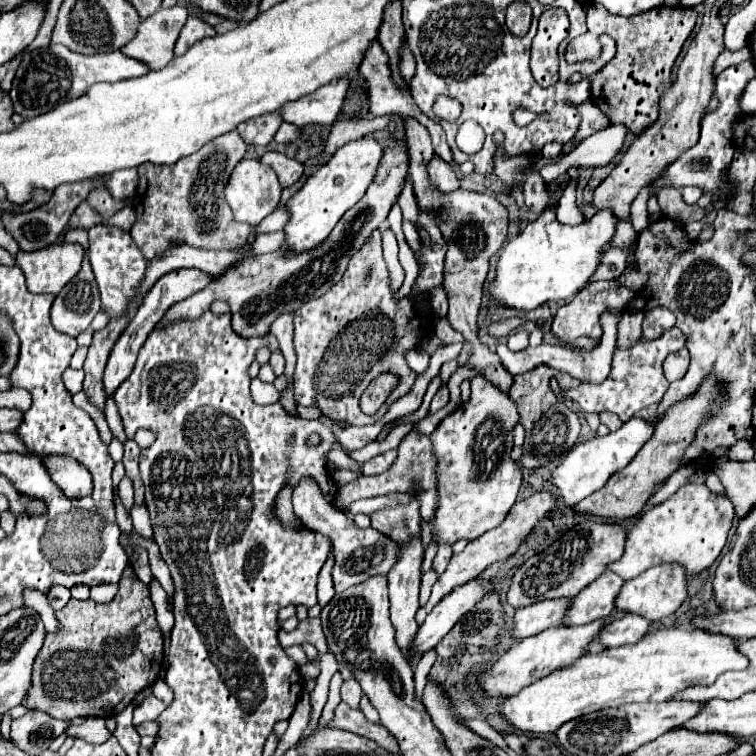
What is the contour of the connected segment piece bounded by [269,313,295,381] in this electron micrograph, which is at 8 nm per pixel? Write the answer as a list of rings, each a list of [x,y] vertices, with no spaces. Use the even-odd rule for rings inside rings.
[[[283,313],[281,317],[277,317],[269,329],[271,335],[277,337],[279,347],[283,351],[283,357],[287,361],[285,365],[285,377],[291,381],[293,379],[293,369],[295,369],[295,351],[293,351],[293,313]]]

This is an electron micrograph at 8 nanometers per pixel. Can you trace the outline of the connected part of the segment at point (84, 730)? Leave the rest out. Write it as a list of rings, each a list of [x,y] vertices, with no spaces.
[[[89,717],[83,725],[71,725],[71,727],[67,729],[67,735],[69,735],[69,737],[85,739],[85,741],[89,741],[89,743],[105,743],[113,733],[107,731],[103,719]]]

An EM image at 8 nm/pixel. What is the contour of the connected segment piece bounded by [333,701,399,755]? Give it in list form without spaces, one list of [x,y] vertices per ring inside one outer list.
[[[341,701],[341,703],[337,705],[335,715],[333,715],[333,725],[335,725],[337,729],[351,731],[351,733],[355,733],[355,735],[373,739],[375,743],[379,743],[381,747],[385,747],[387,751],[391,751],[391,753],[395,753],[395,755],[399,753],[397,741],[391,739],[391,735],[383,729],[383,725],[373,725],[373,723],[369,723],[359,709],[351,709],[345,701]]]

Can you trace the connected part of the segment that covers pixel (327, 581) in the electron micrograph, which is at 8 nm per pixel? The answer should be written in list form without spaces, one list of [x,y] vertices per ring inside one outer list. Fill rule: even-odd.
[[[333,553],[329,557],[329,561],[323,565],[321,573],[319,573],[319,583],[317,583],[317,591],[319,591],[319,605],[325,607],[327,601],[335,595],[333,589],[333,581],[331,581],[331,567],[333,567]]]

